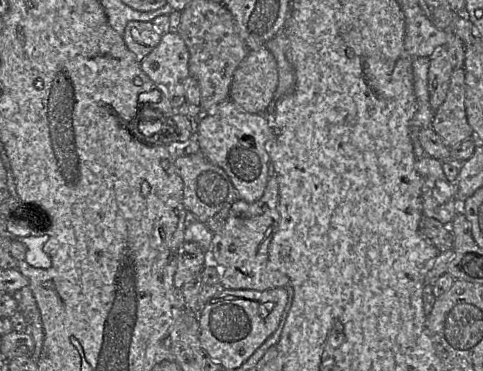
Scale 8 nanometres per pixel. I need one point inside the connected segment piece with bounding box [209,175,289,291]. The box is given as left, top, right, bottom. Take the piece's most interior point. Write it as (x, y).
(240, 249)

